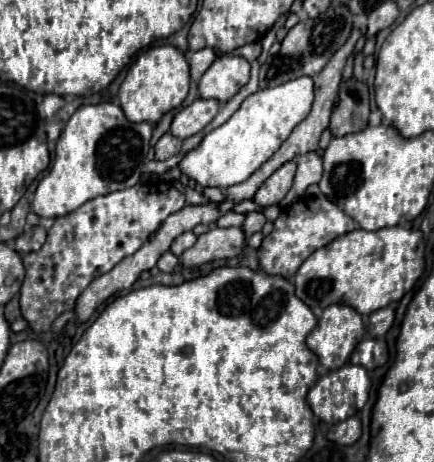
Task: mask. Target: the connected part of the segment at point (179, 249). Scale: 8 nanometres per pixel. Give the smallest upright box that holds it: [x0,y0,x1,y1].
[171,231,195,257]

